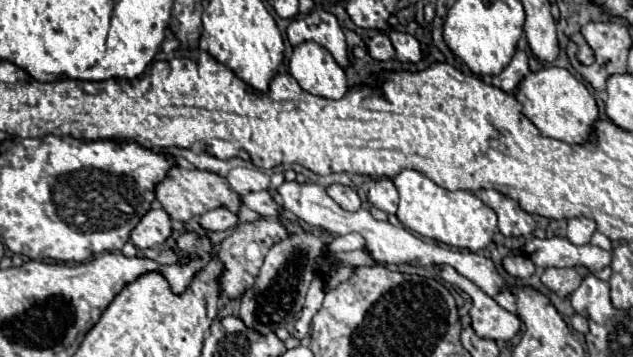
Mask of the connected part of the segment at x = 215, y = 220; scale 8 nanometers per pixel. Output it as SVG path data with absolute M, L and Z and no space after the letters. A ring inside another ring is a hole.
M211 209L207 211L205 215L201 215L199 219L199 225L207 231L225 231L225 229L231 229L235 227L239 221L237 221L237 215L231 213L229 209Z

